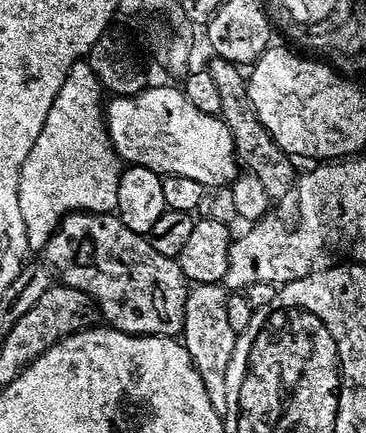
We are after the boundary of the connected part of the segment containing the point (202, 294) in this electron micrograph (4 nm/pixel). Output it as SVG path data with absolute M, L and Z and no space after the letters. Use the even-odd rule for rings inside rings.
M221 283L193 285L187 294L185 304L185 324L182 341L196 371L202 377L206 393L213 400L222 400L225 396L225 374L233 355L237 333L224 332L224 314L226 313L227 289Z

